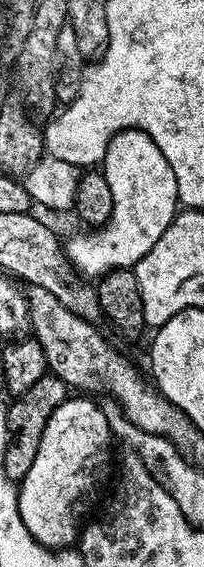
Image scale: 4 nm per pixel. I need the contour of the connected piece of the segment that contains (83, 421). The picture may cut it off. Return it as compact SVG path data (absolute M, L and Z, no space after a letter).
M77 397L81 398L66 398L63 404L59 404L59 408L55 408L55 412L51 412L51 420L47 420L47 428L43 428L43 440L39 440L39 456L35 456L35 464L31 464L17 492L17 507L27 532L31 532L36 542L50 548L69 548L78 541L79 527L83 522L81 505L85 502L85 493L96 488L97 473L109 454L111 431L107 416L96 401L92 402L92 397Z

